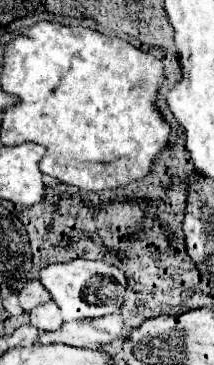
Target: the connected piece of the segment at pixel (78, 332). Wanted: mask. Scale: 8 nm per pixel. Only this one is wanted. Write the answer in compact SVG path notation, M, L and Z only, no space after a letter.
M117 314L103 316L103 318L87 318L87 320L77 320L77 322L63 322L63 328L55 332L41 332L39 334L39 344L67 344L67 346L79 346L79 348L97 348L101 344L109 344L117 340L123 332L123 318Z

